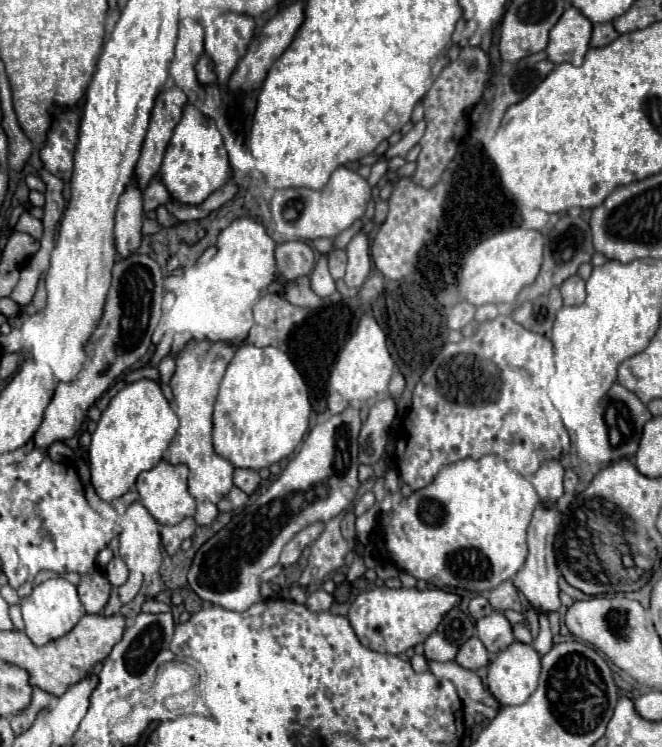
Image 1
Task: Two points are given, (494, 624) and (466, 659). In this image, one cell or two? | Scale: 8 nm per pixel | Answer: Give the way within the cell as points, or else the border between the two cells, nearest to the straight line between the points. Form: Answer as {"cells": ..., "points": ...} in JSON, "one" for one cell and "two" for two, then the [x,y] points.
{"cells":"two","points":[[473,633],[482,641],[482,644],[484,644],[486,650],[488,650],[488,652],[491,655]]}

